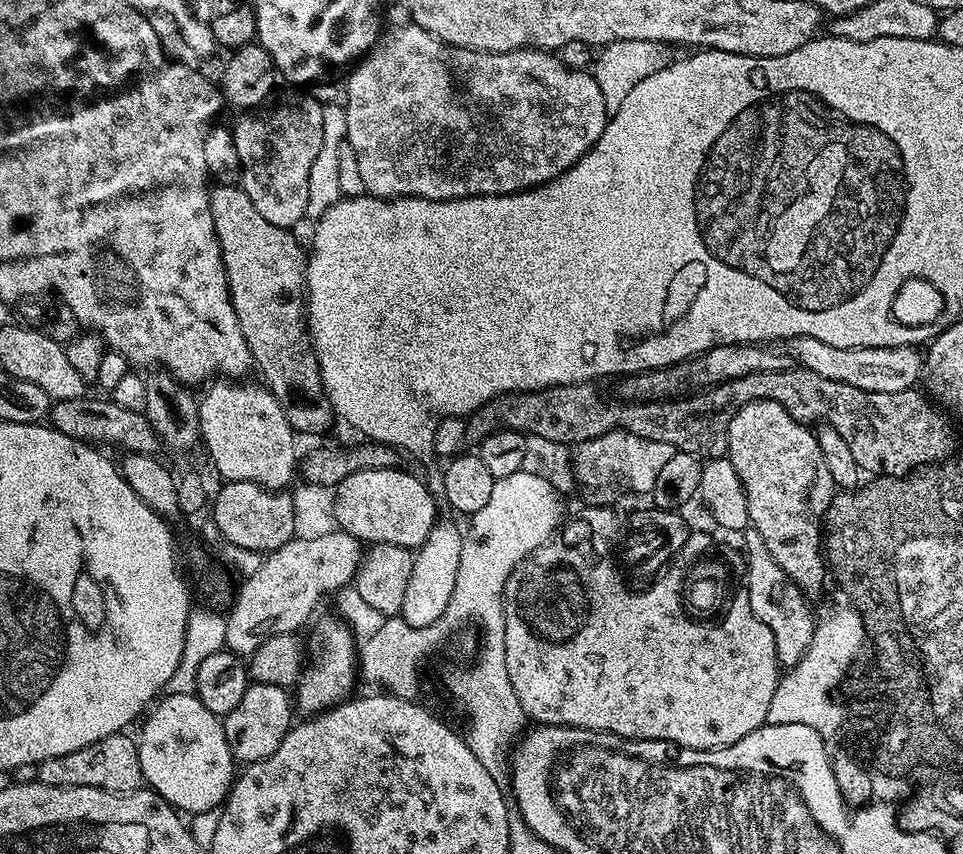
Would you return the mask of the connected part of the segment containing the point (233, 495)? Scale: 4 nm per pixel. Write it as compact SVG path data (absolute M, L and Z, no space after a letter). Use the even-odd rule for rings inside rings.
M229 480L221 485L221 488L214 492L210 500L210 512L212 508L210 522L220 532L221 541L251 552L267 554L278 550L280 546L285 546L286 542L290 542L298 536L296 504L292 501L291 491L259 488L254 482L238 482L237 480Z

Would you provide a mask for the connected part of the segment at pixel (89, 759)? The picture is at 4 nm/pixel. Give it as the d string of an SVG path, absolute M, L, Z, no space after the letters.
M115 732L98 742L90 742L90 746L82 746L82 750L70 750L70 754L42 761L38 780L46 786L90 786L107 792L134 792L144 784L140 749L133 737L131 740L128 734Z

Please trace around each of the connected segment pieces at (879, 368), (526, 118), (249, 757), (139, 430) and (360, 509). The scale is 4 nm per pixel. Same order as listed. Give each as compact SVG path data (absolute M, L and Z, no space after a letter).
M793 336L784 348L799 367L867 392L901 393L902 390L915 387L923 373L923 357L921 351L914 346L844 348L809 336Z
M405 22L401 28L396 28L393 32L385 31L380 39L377 40L376 45L368 51L368 55L363 57L347 73L347 75L349 74L348 85L344 88L344 99L342 99L346 114L346 130L348 131L346 144L353 148L354 155L358 160L359 173L362 174L362 179L365 183L365 193L370 196L381 196L384 200L394 200L397 196L417 196L427 200L457 200L467 196L501 196L511 192L524 192L527 188L536 188L539 184L545 184L556 176L561 176L567 168L574 166L574 162L578 162L578 158L582 158L582 154L589 152L594 146L594 142L598 142L602 130L608 124L610 114L606 110L606 102L602 102L602 90L598 90L598 82L592 77L591 71L579 72L578 69L571 68L568 64L563 64L556 56L559 55L543 48L515 48L509 52L475 52L473 48L454 48L451 44L443 44L437 36L431 36L426 30L422 30L417 24L411 22Z
M255 682L249 683L246 694L242 694L238 706L223 717L226 742L232 751L233 761L247 766L262 758L270 758L278 746L282 746L282 738L286 738L288 729L294 723L294 700L289 689L278 686L266 686Z
M79 396L73 400L55 401L50 413L51 427L57 428L70 438L81 440L84 444L103 446L105 449L121 448L121 453L124 454L137 452L143 456L151 456L161 451L159 434L155 432L144 412L126 410L115 404L111 398L88 399Z
M403 467L395 468L375 468L374 470L358 470L350 474L341 484L336 485L334 491L334 512L336 515L335 527L339 531L353 536L355 540L363 542L365 545L373 544L393 544L413 550L420 549L426 542L427 535L437 522L438 508L437 500L432 497L427 489L425 481L419 476L411 476L408 472L403 472Z

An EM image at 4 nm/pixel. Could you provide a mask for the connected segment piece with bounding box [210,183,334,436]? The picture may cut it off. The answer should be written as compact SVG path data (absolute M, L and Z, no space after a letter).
M217 183L211 189L210 212L214 218L214 228L220 239L222 262L226 270L226 282L230 290L230 298L234 312L238 314L238 324L246 342L250 346L255 371L261 372L263 383L272 391L274 398L282 406L282 414L286 414L286 422L290 422L293 432L308 436L316 436L324 432L334 421L334 413L330 406L330 398L324 389L320 363L316 357L316 347L312 345L312 335L308 333L306 319L306 285L308 283L308 256L306 248L296 241L296 232L274 226L274 222L266 222L262 214L258 214L254 202L244 193L243 187L236 184Z

